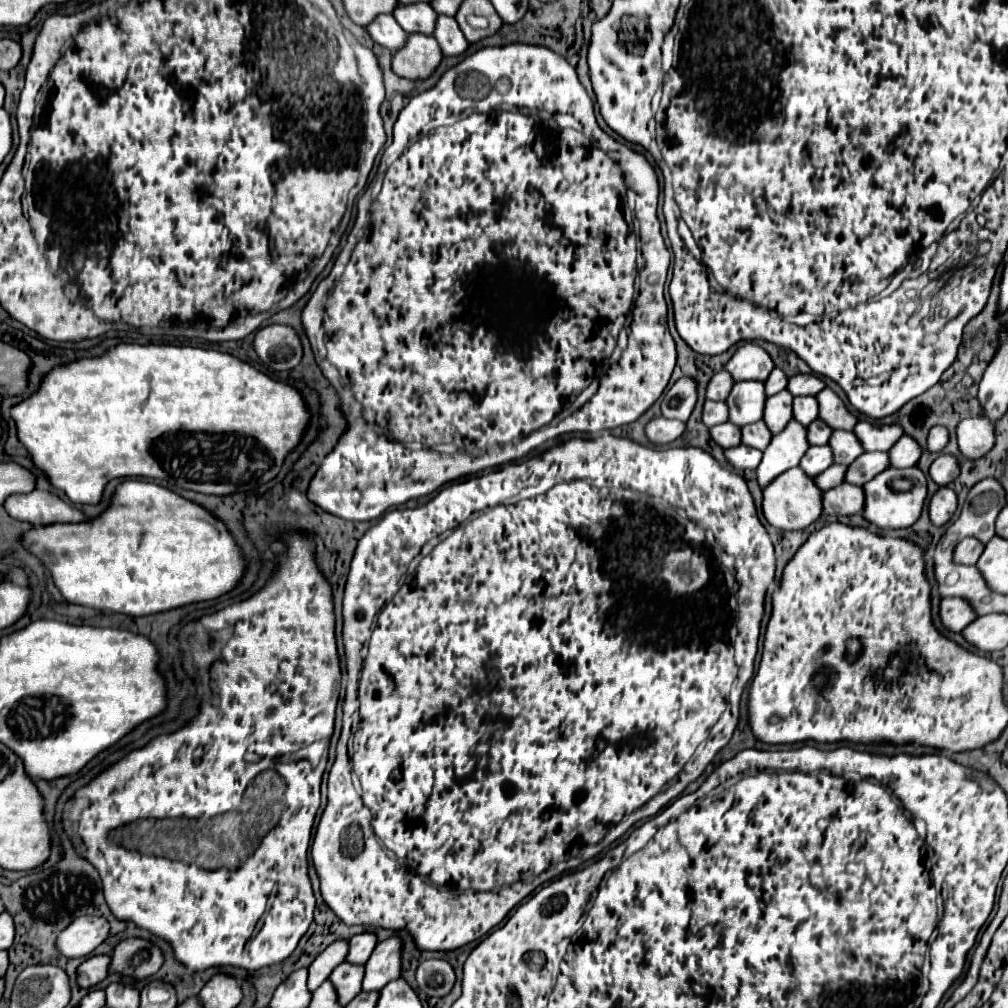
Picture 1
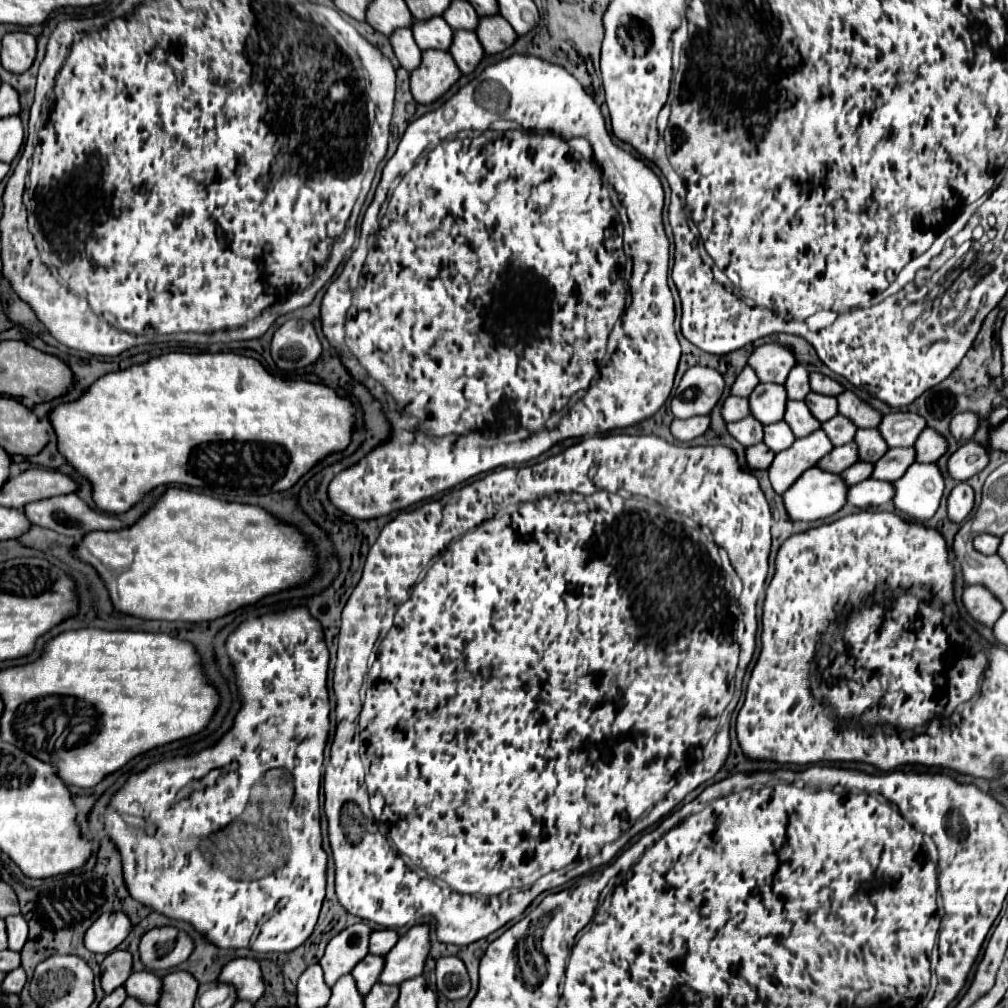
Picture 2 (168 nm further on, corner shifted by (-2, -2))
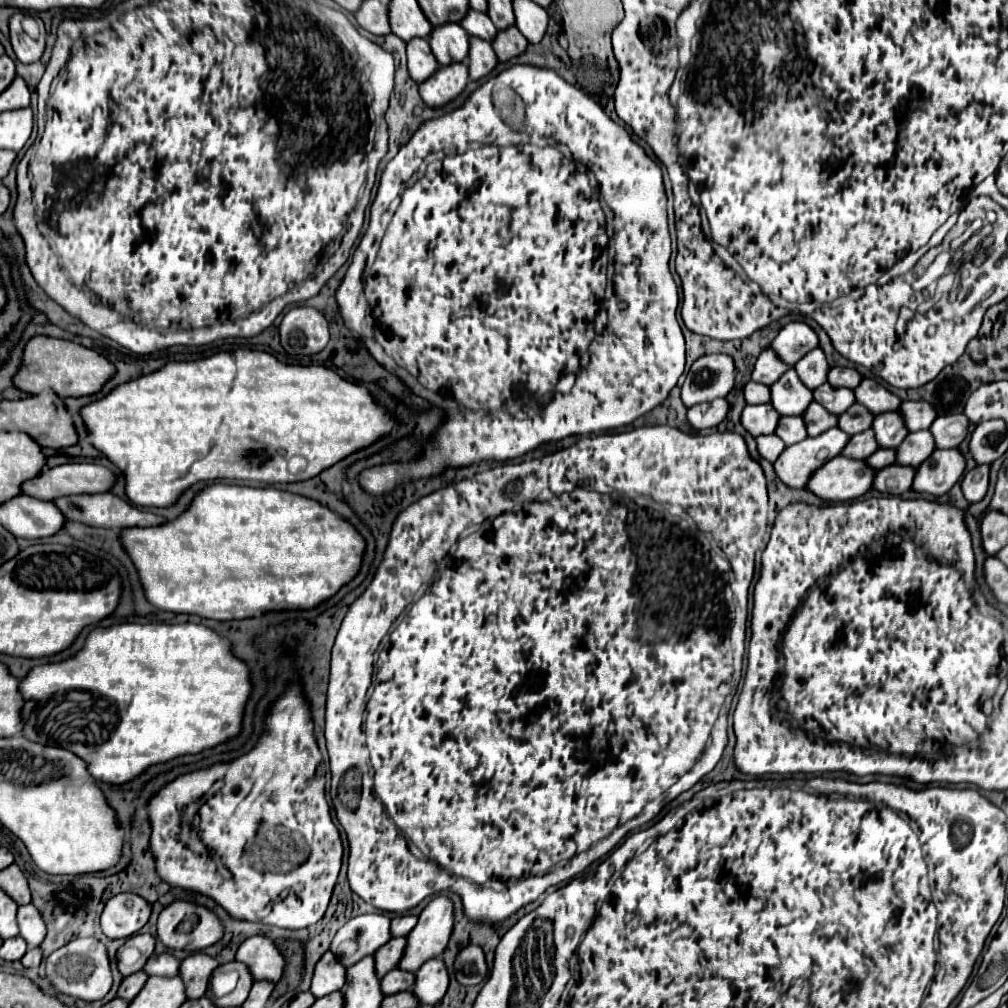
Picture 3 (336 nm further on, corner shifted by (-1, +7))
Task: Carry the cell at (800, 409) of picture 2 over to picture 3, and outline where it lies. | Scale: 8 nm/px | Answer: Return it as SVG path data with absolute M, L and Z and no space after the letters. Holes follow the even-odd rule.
M812 401L812 403L806 407L802 419L804 419L804 423L806 423L806 431L808 431L810 437L816 437L816 435L824 433L826 429L836 427L836 415L828 413L828 411L826 411L820 403L816 403L816 401Z

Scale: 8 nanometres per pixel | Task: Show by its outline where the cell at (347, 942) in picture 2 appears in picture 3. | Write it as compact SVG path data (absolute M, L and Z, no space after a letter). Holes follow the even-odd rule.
M380 913L358 915L338 929L330 943L330 951L340 957L346 967L354 965L366 955L372 955L380 945L390 939L390 919Z

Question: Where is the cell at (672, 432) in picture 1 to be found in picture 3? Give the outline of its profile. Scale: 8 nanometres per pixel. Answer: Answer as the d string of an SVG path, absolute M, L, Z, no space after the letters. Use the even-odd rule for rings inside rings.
M714 399L712 403L700 403L688 409L686 417L694 429L708 429L716 427L728 413L726 399Z

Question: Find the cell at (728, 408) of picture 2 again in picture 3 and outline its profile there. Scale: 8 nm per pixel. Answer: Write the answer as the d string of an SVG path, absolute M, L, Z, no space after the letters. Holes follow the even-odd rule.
M750 381L750 383L744 385L744 399L746 399L748 405L754 405L754 403L768 403L768 387Z

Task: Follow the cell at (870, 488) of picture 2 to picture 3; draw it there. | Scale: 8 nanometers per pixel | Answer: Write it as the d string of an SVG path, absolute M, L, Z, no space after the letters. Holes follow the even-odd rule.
M888 465L880 471L876 471L872 489L884 493L884 495L902 495L904 491L910 489L912 485L912 467L902 467L902 465Z

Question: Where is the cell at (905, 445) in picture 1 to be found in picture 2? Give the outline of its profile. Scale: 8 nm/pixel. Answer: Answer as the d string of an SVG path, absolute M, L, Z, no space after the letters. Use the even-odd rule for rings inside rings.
M925 428L915 448L917 448L917 462L937 462L949 450L949 442L943 434L937 434L937 430Z

